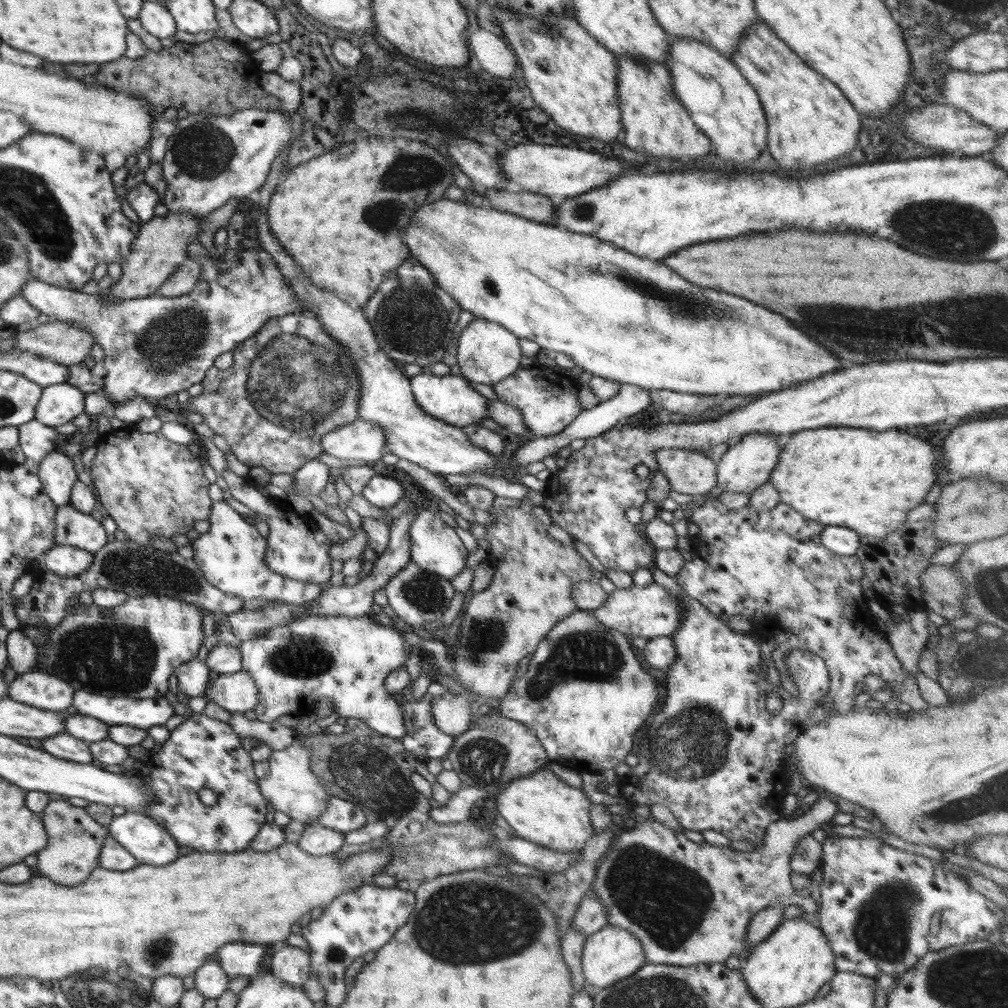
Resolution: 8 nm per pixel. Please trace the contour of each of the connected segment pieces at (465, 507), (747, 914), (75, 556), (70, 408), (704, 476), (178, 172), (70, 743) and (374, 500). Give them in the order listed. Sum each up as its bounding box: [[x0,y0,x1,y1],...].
[[395,459,475,524],[589,797,836,966],[42,545,94,577],[36,383,85,427],[654,449,717,494],[162,109,303,216],[41,732,95,764],[361,475,404,509]]

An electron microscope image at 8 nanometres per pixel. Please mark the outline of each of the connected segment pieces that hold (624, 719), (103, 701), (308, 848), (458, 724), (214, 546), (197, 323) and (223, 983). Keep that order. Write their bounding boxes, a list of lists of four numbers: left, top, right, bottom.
[[498,609,658,775],[73,691,174,729],[297,823,346,856],[432,693,474,735],[190,501,327,605],[20,250,309,404],[192,958,230,999]]

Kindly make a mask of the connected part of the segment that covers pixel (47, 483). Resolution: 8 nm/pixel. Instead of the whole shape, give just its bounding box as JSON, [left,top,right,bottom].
[38,451,79,508]

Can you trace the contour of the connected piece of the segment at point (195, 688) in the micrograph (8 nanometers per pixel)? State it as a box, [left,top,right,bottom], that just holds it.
[175,658,210,696]

